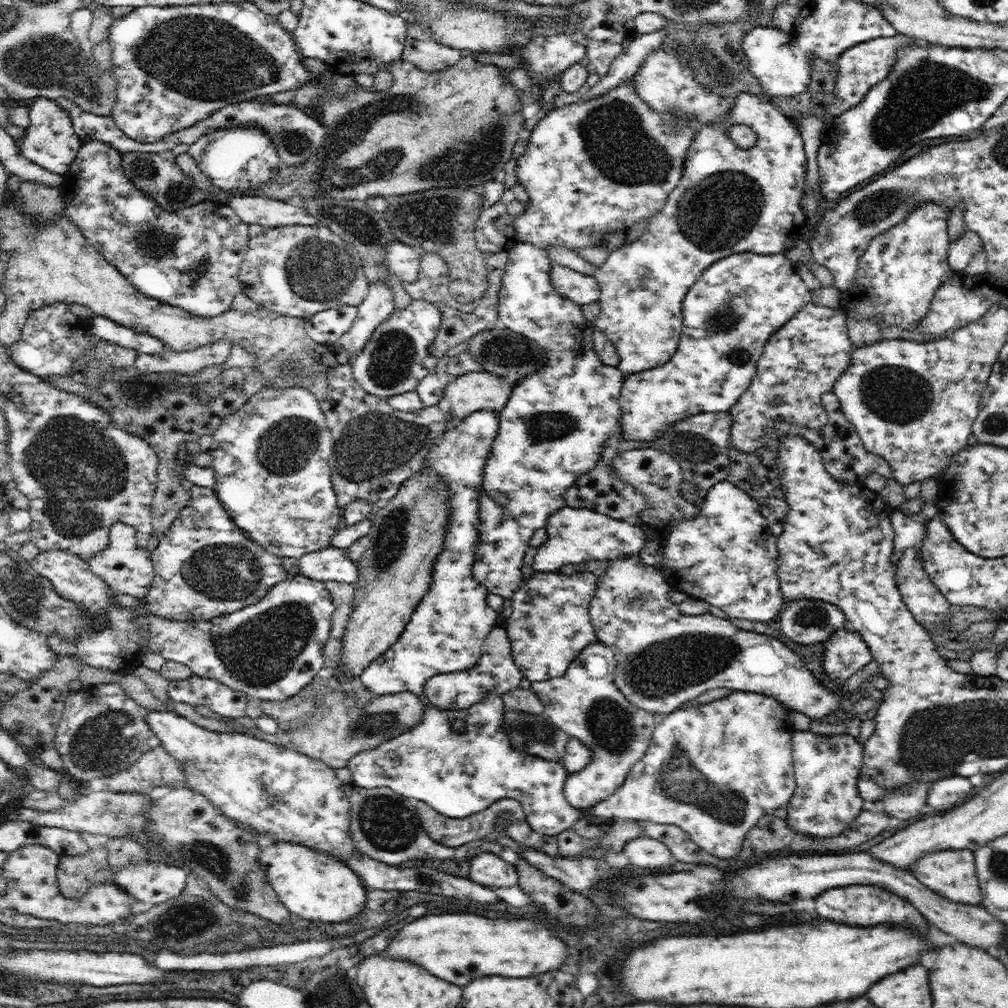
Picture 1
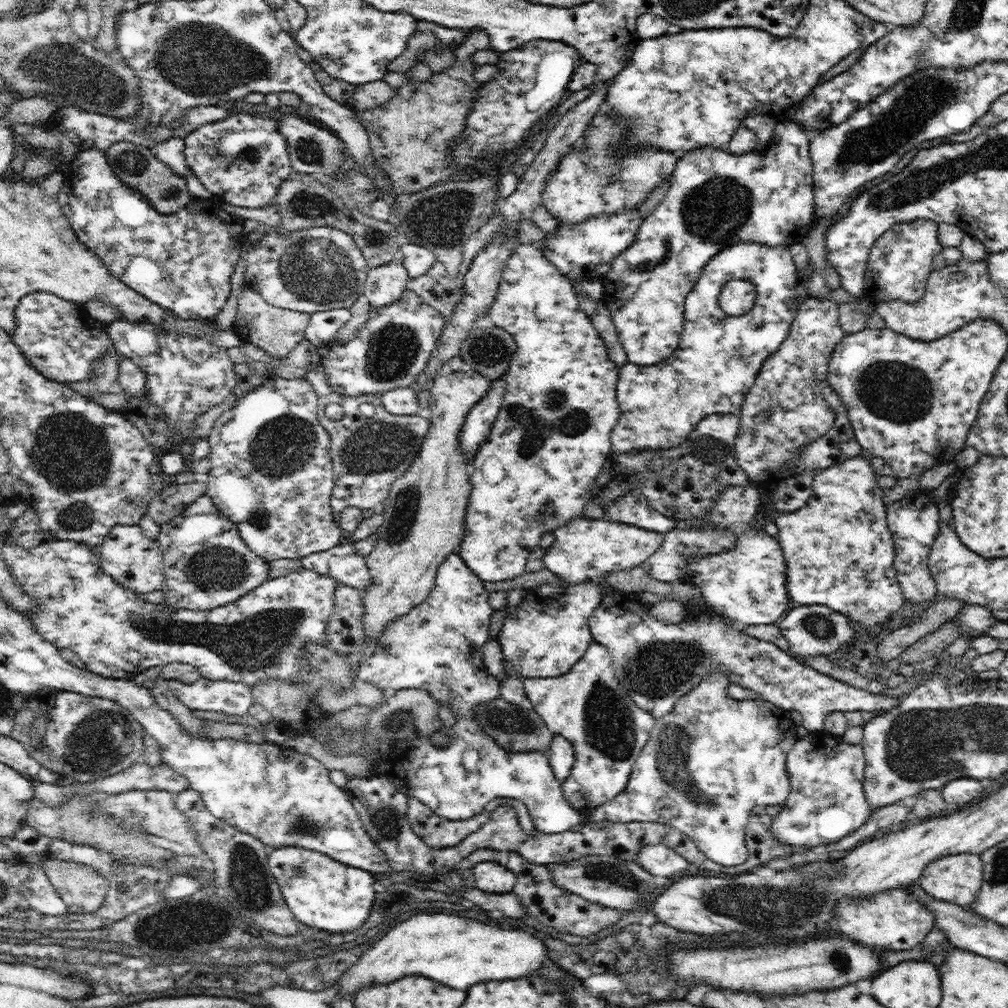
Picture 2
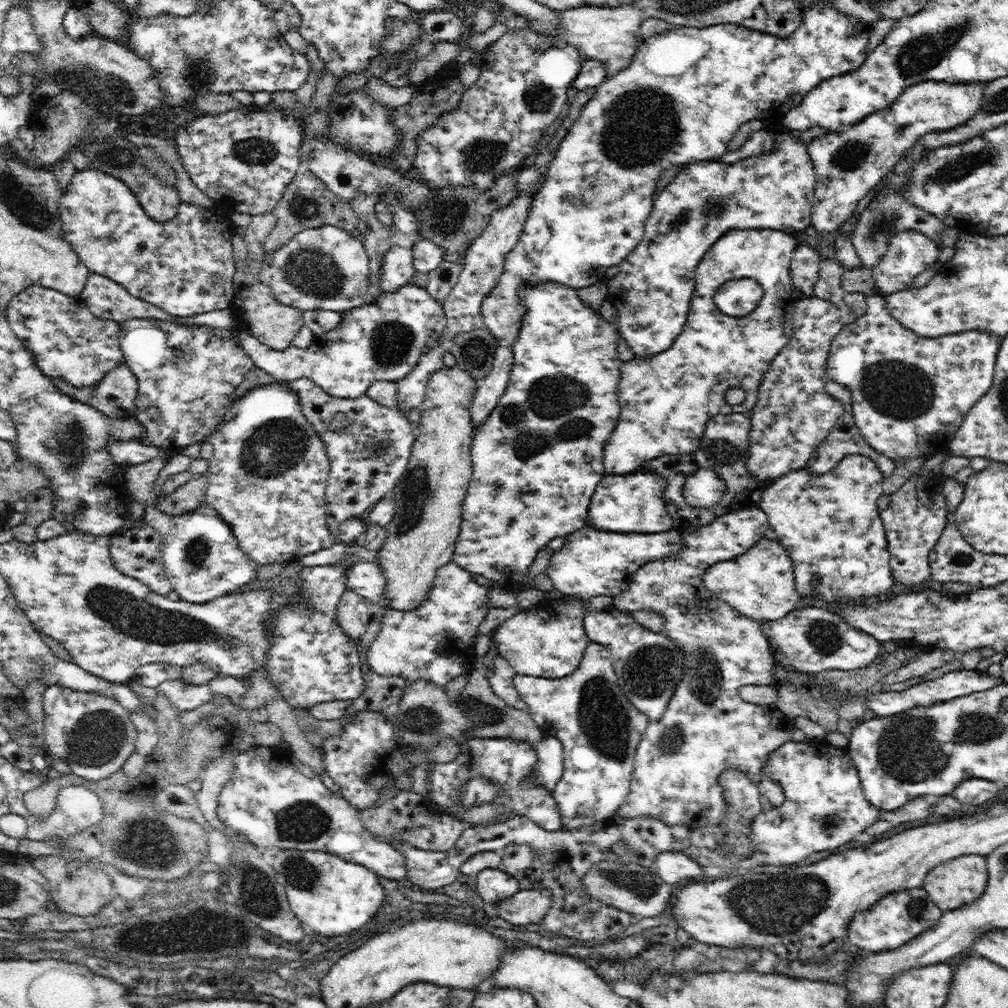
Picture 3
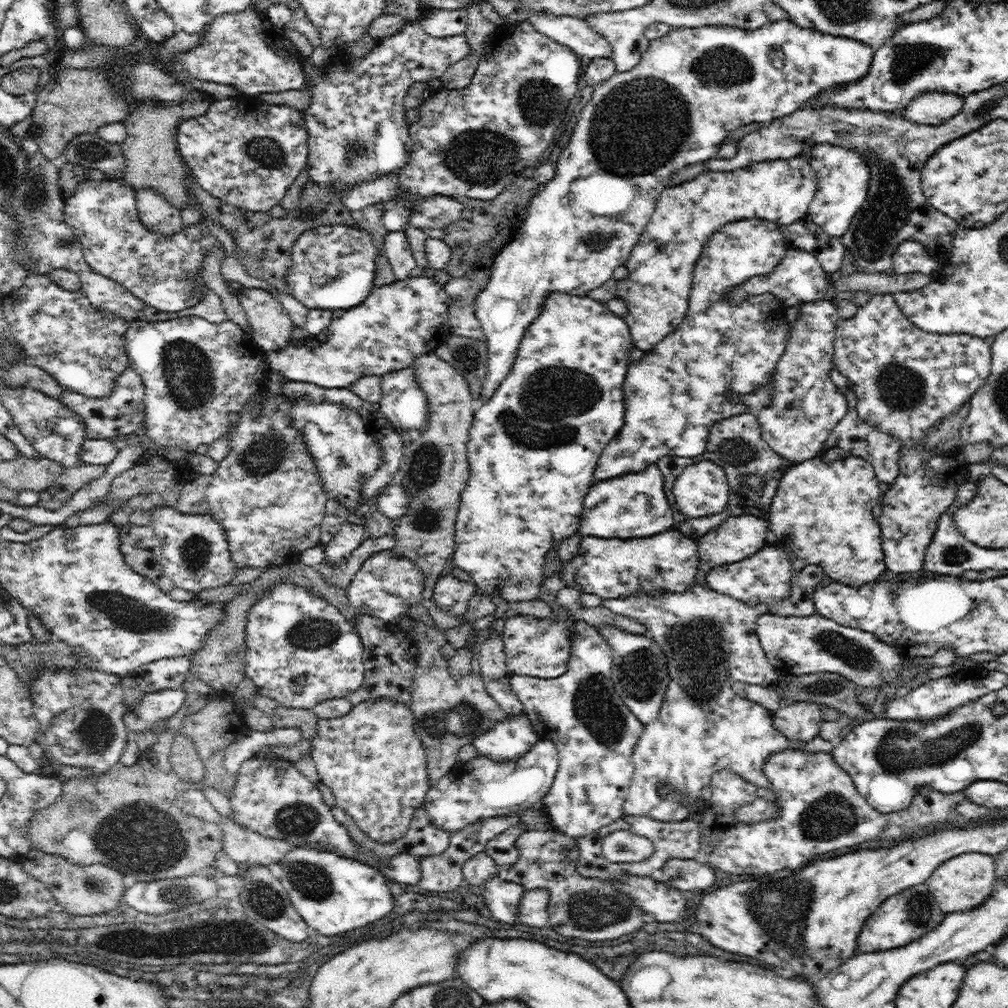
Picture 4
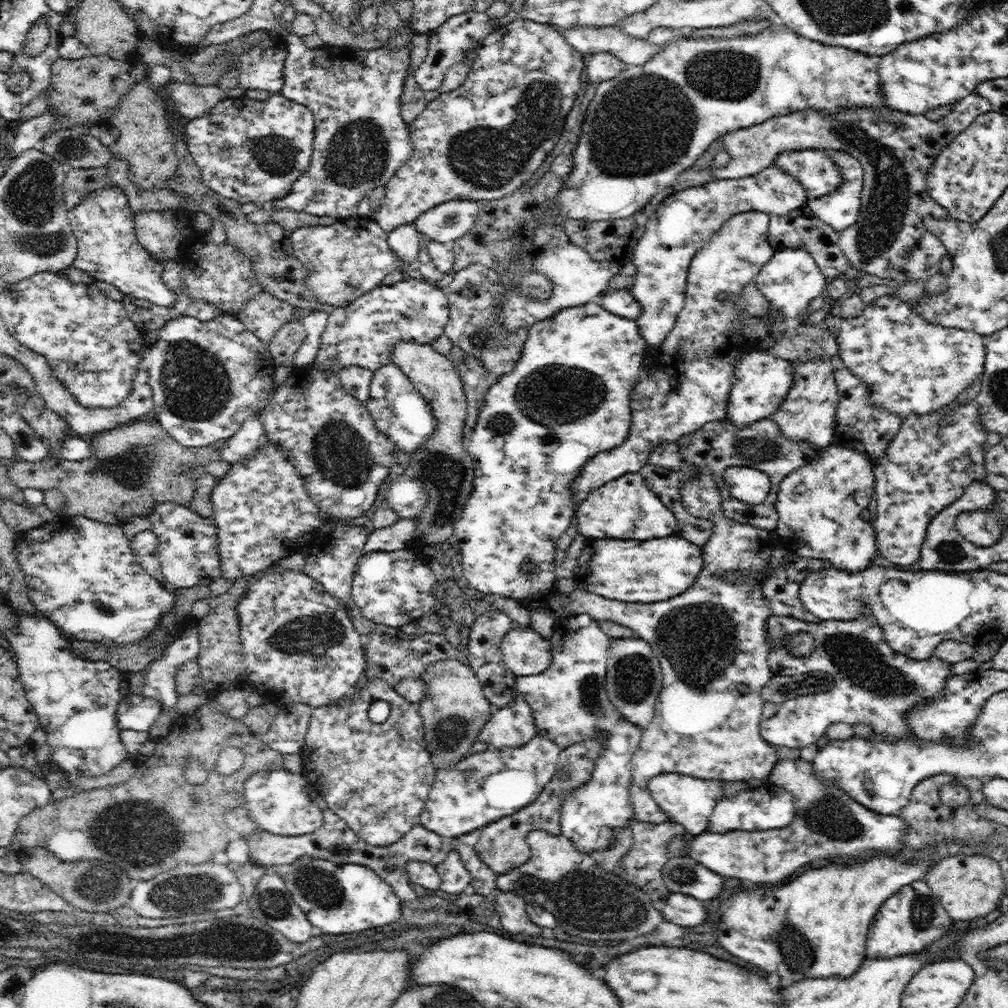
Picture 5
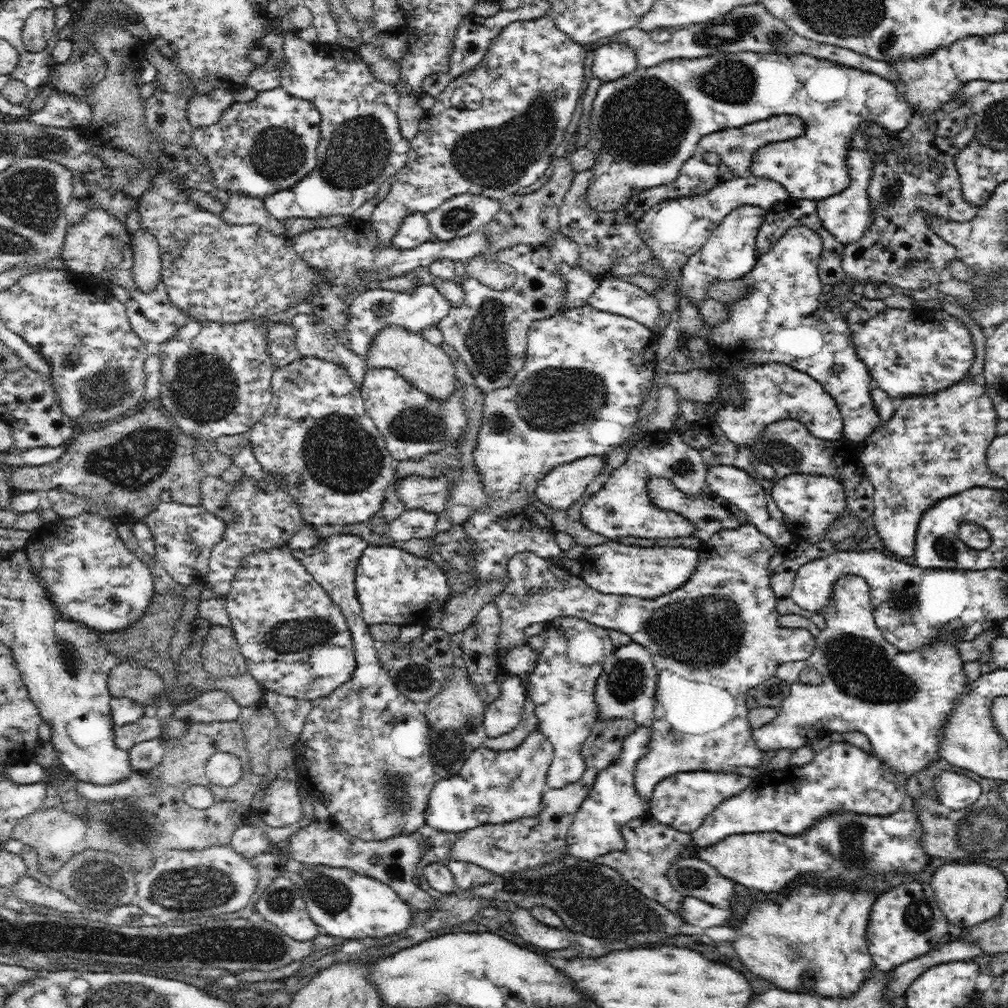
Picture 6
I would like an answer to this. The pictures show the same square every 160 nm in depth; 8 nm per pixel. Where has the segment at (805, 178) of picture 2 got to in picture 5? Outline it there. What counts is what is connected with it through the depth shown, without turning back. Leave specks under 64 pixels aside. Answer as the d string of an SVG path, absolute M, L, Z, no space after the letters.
M770 165L758 174L744 178L712 178L705 185L685 188L668 195L662 200L644 222L645 229L643 230L642 238L638 239L632 256L637 272L633 276L633 284L628 288L641 306L641 313L635 318L635 321L638 323L639 331L644 341L648 343L648 348L657 348L661 345L666 340L668 333L675 327L678 314L680 314L685 304L690 262L694 255L722 228L722 225L729 218L732 218L734 214L750 210L784 216L784 214L788 214L792 210L801 208L804 202L807 201L808 195L802 188L802 183L798 182L798 179L794 179L792 175L784 173L776 165Z

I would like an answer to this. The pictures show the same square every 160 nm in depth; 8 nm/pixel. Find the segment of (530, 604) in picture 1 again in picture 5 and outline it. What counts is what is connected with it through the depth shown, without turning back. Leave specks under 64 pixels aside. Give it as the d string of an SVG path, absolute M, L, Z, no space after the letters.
M513 625L501 642L503 662L512 674L530 676L542 674L550 662L550 641L530 627Z

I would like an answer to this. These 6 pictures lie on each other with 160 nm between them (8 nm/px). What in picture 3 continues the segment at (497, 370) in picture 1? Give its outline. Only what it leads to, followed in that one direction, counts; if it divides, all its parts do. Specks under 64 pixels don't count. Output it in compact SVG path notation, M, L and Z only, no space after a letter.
M486 329L460 332L454 338L451 354L456 357L456 367L468 372L479 382L490 374L499 341Z

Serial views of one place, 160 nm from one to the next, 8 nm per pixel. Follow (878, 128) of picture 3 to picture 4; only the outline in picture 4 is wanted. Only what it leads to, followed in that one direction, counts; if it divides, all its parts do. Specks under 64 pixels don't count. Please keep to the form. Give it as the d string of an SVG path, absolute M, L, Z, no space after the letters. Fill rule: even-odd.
M920 93L906 105L902 115L918 124L936 126L961 112L963 98L954 93ZM830 143L814 145L810 154L812 170L817 174L816 194L808 206L812 222L830 236L841 237L848 230L853 216L866 200L870 171L866 159L856 149L834 146Z

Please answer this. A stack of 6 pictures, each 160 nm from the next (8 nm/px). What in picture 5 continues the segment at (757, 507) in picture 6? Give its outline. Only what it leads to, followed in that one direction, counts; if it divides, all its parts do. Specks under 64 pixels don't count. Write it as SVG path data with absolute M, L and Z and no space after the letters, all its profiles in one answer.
M730 466L725 473L725 482L730 495L749 505L764 502L770 492L770 478L753 468Z

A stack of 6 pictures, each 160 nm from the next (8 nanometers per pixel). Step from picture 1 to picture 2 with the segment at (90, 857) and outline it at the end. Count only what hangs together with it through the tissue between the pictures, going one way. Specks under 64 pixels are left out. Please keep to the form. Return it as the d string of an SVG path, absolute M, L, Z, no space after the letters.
M48 858L42 866L46 871L46 877L50 879L50 883L66 903L68 913L91 913L98 910L104 902L106 893L109 891L109 882L94 868L74 861L54 858Z

